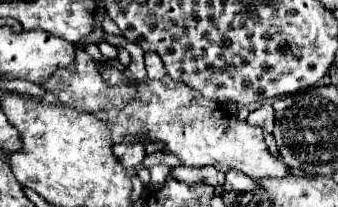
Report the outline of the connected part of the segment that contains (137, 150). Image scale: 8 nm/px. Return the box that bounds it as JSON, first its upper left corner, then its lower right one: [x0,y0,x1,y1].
[113,136,145,168]

